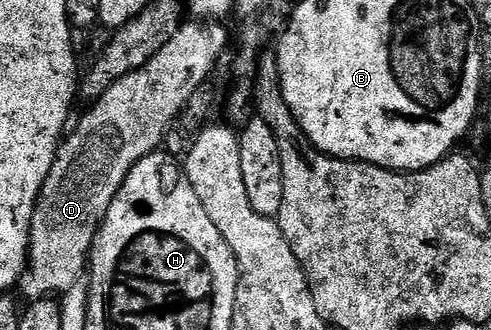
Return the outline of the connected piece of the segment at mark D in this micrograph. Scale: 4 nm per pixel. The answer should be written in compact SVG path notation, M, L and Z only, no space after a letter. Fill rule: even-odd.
M194 20L183 24L176 36L172 36L172 40L168 40L168 44L164 44L164 48L160 48L160 52L156 52L156 56L152 56L144 68L118 78L112 88L93 99L91 106L94 107L79 120L74 134L72 130L65 135L34 209L31 256L20 283L20 290L27 294L28 299L62 296L83 281L88 270L88 259L94 249L94 237L98 235L104 216L108 216L108 208L112 208L112 200L116 200L116 192L120 192L128 172L136 163L144 160L144 156L155 153L165 143L166 135L171 133L173 127L170 125L173 122L175 125L181 119L184 104L192 100L192 92L207 85L206 77L213 70L214 61L222 50L218 34L210 26L213 25L199 24Z

